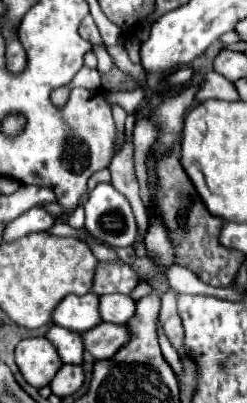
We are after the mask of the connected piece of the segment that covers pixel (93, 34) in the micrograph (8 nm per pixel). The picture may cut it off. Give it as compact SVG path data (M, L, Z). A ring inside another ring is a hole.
M87 16L83 22L81 22L81 36L85 40L89 40L91 44L97 44L97 46L103 46L103 40L101 40L101 34L93 22L91 16Z

